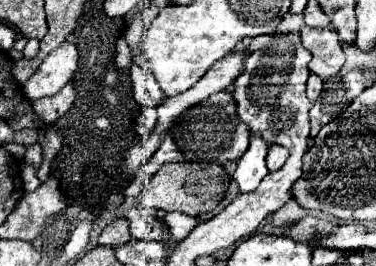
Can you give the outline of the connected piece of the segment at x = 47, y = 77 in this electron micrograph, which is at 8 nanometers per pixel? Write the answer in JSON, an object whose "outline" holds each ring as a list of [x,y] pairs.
{"outline":[[[64,42],[52,51],[46,62],[40,64],[36,74],[24,84],[24,96],[28,100],[38,100],[44,96],[52,96],[60,92],[73,80],[77,70],[79,52],[76,45]]]}

